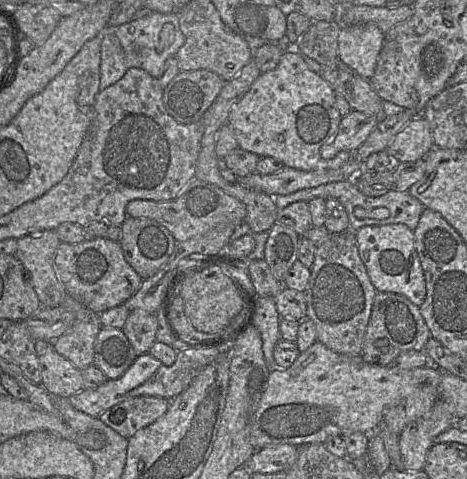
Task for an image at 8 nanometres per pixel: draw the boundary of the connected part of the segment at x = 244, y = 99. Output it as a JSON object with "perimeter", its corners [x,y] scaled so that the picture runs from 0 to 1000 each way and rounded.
{"perimeter":[[[610,98],[610,104],[600,121],[600,127],[589,144],[572,150],[561,150],[552,163],[540,173],[533,188],[497,221],[488,244],[488,259],[495,263],[503,290],[510,296],[510,307],[516,311],[544,319],[559,328],[582,328],[602,336],[608,347],[649,355],[649,357],[675,357],[698,353],[724,353],[732,349],[756,324],[758,317],[730,315],[711,332],[692,332],[685,324],[685,313],[692,303],[702,299],[707,288],[715,288],[732,242],[719,223],[717,211],[719,196],[707,175],[696,169],[683,154],[666,146],[649,123],[647,113],[638,104]]]}

